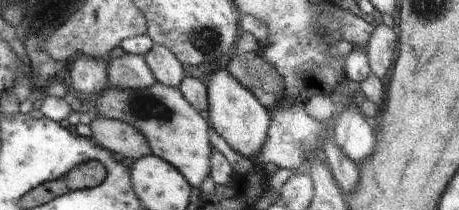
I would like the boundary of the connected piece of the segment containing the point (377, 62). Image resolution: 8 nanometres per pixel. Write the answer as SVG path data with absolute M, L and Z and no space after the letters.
M378 20L375 30L367 42L366 52L371 72L379 78L387 76L387 72L391 72L395 56L397 56L397 36L395 36L393 28Z

